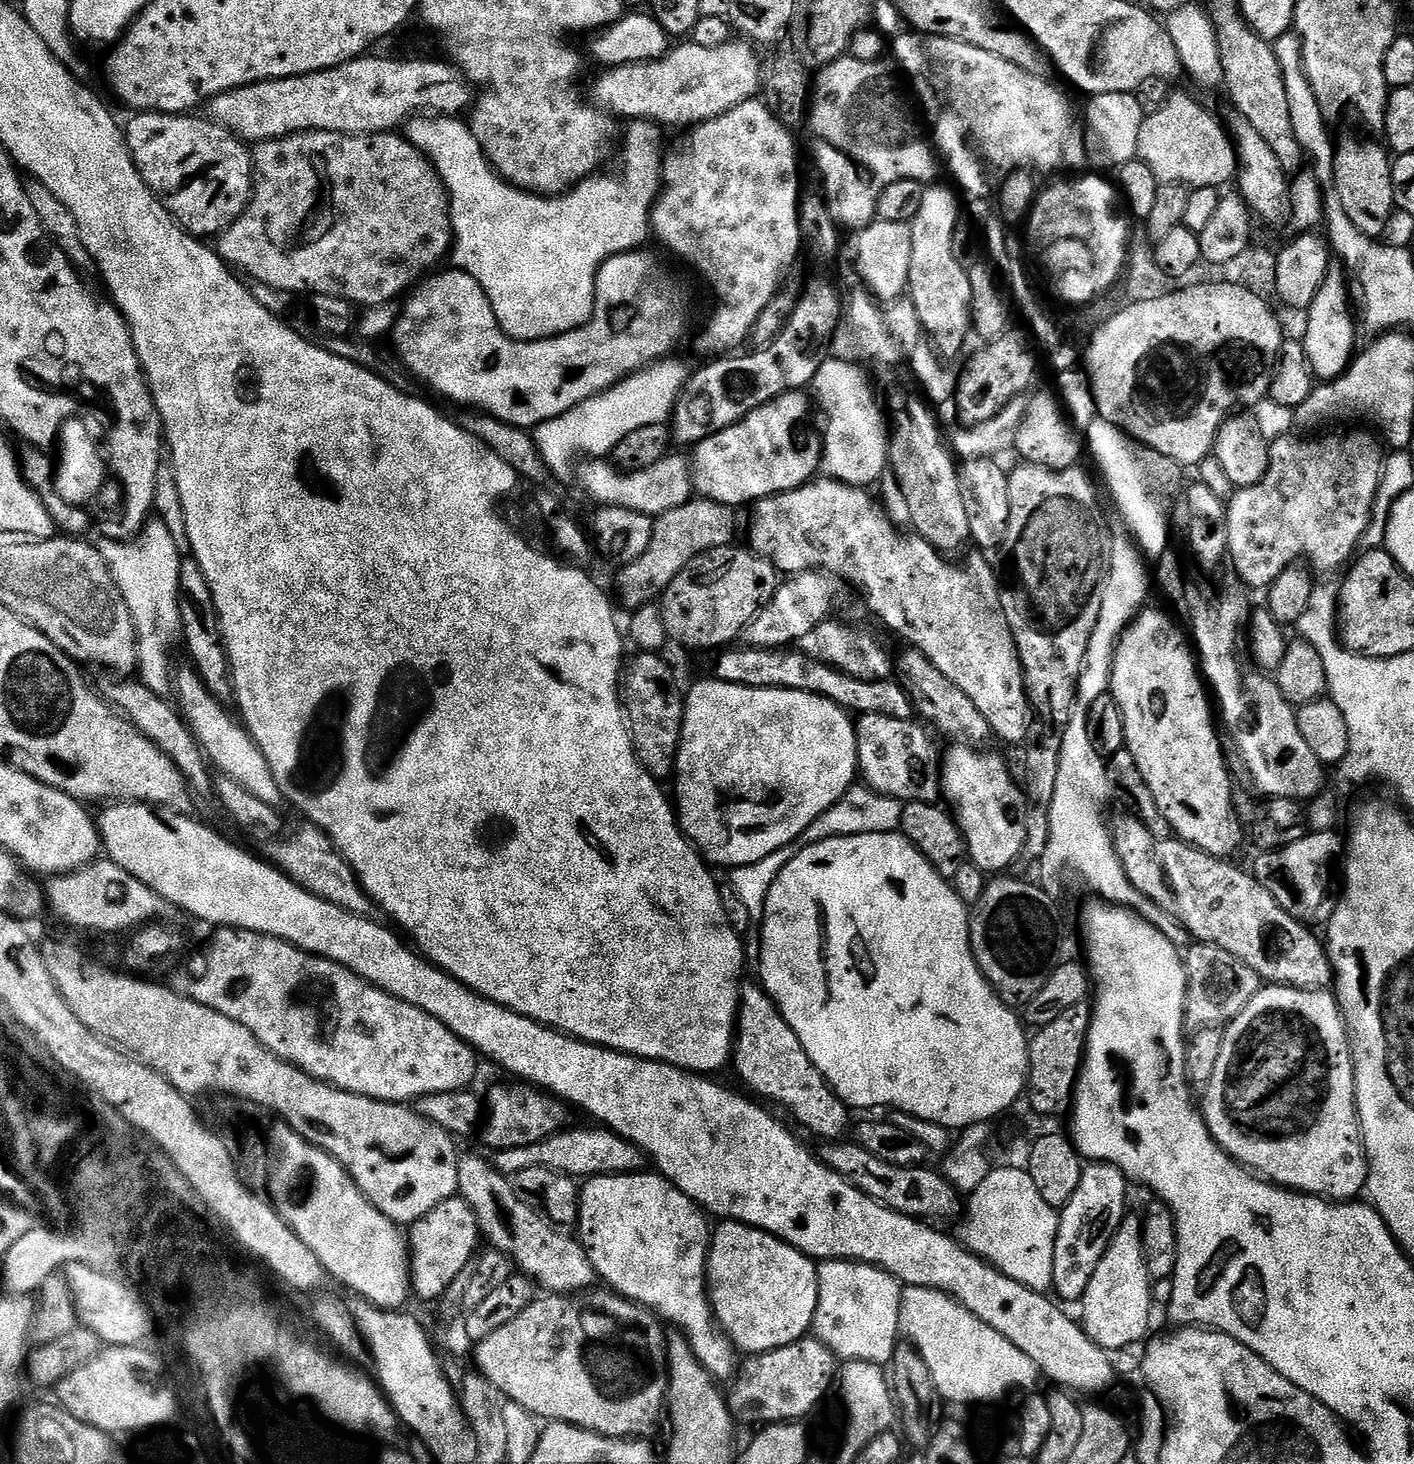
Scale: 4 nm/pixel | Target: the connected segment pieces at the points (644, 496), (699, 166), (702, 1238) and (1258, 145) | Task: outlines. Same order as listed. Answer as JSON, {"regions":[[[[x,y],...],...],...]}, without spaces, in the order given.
{"regions":[[[[669,454],[654,466],[637,472],[625,472],[616,476],[596,476],[596,468],[592,462],[584,462],[578,468],[580,484],[593,496],[597,505],[605,508],[629,508],[638,514],[646,514],[653,518],[662,515],[666,510],[674,510],[686,501],[693,499],[692,465],[689,457]]],[[[763,99],[747,100],[732,110],[714,118],[704,120],[691,129],[690,136],[684,136],[680,144],[667,149],[662,169],[662,187],[660,195],[656,197],[650,213],[650,232],[653,237],[660,239],[660,244],[668,252],[673,252],[680,260],[685,260],[702,279],[708,283],[710,291],[716,295],[716,309],[712,312],[712,321],[700,332],[696,340],[696,348],[704,358],[716,358],[721,354],[732,354],[740,348],[752,335],[754,322],[758,322],[758,314],[766,310],[766,306],[781,291],[780,283],[788,272],[788,267],[802,256],[802,241],[800,239],[800,156],[796,153],[796,140],[792,137],[793,129],[785,125],[771,107],[763,104]]],[[[651,1171],[633,1172],[626,1176],[591,1177],[585,1183],[588,1185],[580,1188],[578,1239],[588,1251],[597,1277],[605,1280],[611,1291],[655,1312],[661,1321],[669,1325],[672,1323],[676,1327],[673,1329],[679,1330],[688,1339],[698,1362],[702,1362],[713,1380],[731,1381],[738,1371],[738,1352],[716,1323],[716,1313],[712,1311],[708,1290],[710,1227],[704,1221],[705,1213],[699,1204],[674,1187],[666,1177]]],[[[1229,111],[1226,127],[1228,135],[1232,137],[1232,145],[1236,147],[1236,174],[1234,184],[1237,184],[1238,194],[1252,212],[1257,221],[1269,224],[1272,228],[1287,225],[1292,219],[1292,185],[1290,174],[1282,170],[1282,162],[1274,155],[1272,149],[1258,129],[1249,122],[1241,112]]]]}

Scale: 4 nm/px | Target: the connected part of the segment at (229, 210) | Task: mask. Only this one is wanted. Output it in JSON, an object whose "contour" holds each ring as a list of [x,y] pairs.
{"contour":[[[141,112],[133,117],[126,124],[128,153],[146,186],[160,199],[177,224],[197,238],[216,238],[236,223],[252,198],[252,148],[235,132],[211,118],[199,120],[196,114]]]}

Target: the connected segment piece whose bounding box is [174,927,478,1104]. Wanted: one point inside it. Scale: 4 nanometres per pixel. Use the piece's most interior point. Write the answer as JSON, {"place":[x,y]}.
{"place":[317,1015]}

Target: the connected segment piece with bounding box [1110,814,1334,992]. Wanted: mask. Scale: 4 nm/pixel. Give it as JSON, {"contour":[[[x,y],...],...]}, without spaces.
{"contour":[[[1120,814],[1117,820],[1111,821],[1110,827],[1116,853],[1130,882],[1146,899],[1152,901],[1161,913],[1177,920],[1193,941],[1222,946],[1222,950],[1246,962],[1246,966],[1250,966],[1250,970],[1254,970],[1254,974],[1258,974],[1261,981],[1269,985],[1281,984],[1287,988],[1301,988],[1311,992],[1333,987],[1334,973],[1325,941],[1321,937],[1319,940],[1309,925],[1286,914],[1286,910],[1278,906],[1274,894],[1270,894],[1270,890],[1266,890],[1266,886],[1262,886],[1262,882],[1258,882],[1251,871],[1243,872],[1227,859],[1206,854],[1179,838],[1158,838],[1150,834],[1144,823],[1131,814]]]}

